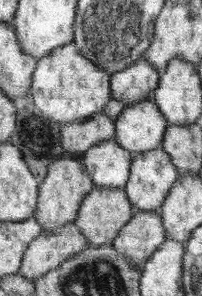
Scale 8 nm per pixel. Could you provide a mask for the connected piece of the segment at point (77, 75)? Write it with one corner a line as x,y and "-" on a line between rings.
72,42
56,48
50,56
37,61
31,94
34,111
54,119
61,125
83,122
98,112
104,112
106,105
113,98
111,74
100,68
100,65
82,53
78,45

